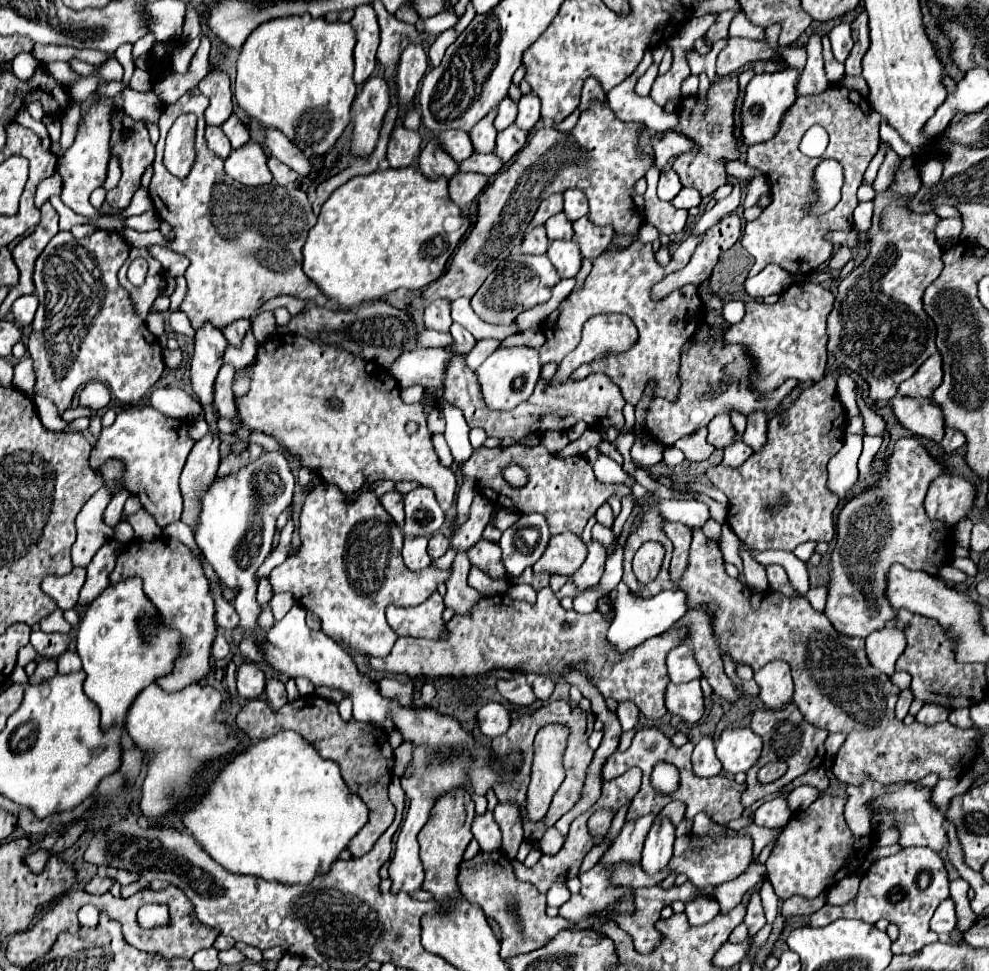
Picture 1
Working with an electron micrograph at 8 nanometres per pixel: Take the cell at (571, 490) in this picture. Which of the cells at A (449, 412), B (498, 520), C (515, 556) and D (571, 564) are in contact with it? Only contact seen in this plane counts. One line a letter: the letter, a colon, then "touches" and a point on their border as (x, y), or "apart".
A: touches (468, 459)
B: touches (511, 508)
C: touches (542, 516)
D: touches (566, 530)

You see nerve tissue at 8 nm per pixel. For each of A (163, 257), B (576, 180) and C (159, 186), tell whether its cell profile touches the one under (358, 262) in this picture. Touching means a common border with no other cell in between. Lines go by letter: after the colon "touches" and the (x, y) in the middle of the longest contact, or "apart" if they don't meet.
A: apart
B: touches (446, 265)
C: touches (304, 271)

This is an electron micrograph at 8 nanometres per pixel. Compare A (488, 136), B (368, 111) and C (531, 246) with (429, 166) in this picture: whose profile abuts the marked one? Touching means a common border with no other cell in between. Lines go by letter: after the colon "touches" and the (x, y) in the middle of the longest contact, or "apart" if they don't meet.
A: apart
B: apart
C: apart

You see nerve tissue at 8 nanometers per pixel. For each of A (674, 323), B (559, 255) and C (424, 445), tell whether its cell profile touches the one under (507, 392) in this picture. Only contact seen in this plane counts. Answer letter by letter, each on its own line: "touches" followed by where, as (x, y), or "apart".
A: touches (539, 357)
B: apart
C: apart

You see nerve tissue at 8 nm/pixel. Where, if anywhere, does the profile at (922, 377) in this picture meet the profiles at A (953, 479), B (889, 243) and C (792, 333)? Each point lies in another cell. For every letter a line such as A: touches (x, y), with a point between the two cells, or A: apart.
A: apart
B: touches (915, 372)
C: apart

